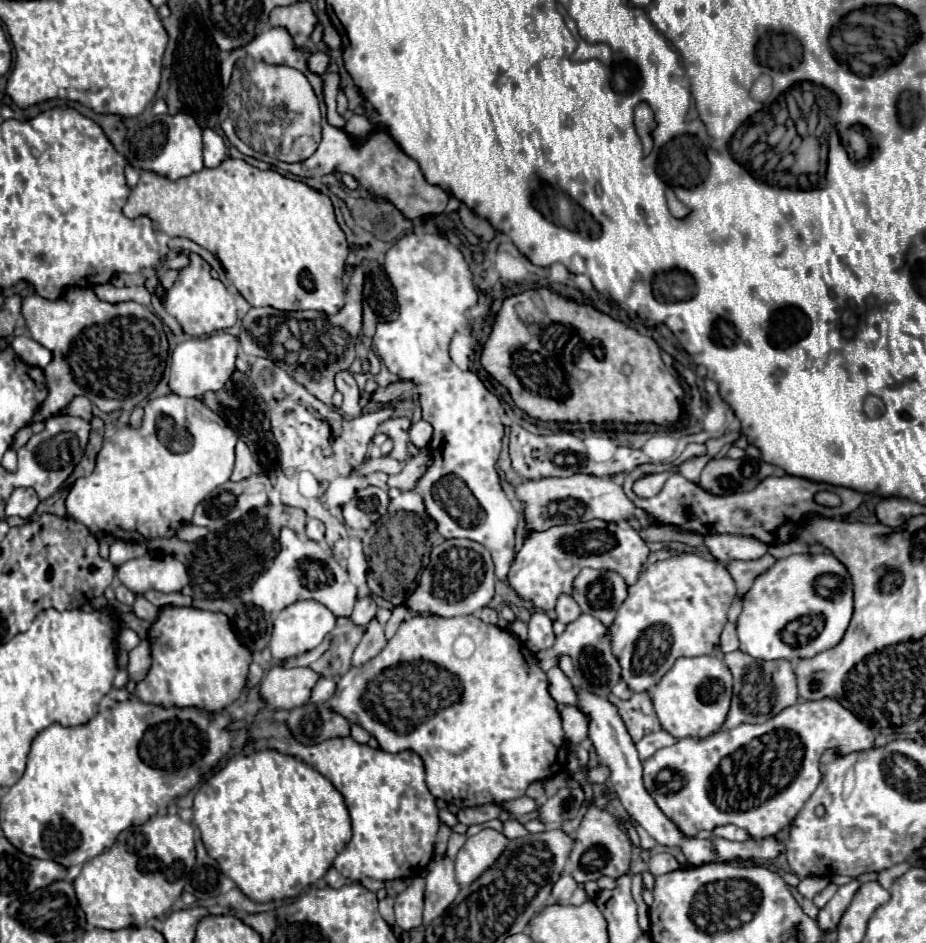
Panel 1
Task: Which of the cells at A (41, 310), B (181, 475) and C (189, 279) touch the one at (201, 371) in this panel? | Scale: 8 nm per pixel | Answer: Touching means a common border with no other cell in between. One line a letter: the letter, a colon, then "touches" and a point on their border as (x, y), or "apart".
A: touches (167, 361)
B: touches (181, 395)
C: touches (206, 336)

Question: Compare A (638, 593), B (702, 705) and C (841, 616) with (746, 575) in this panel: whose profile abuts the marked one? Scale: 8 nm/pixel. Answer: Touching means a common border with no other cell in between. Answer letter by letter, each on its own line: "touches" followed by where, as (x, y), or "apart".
A: touches (729, 574)
B: apart
C: touches (764, 571)

